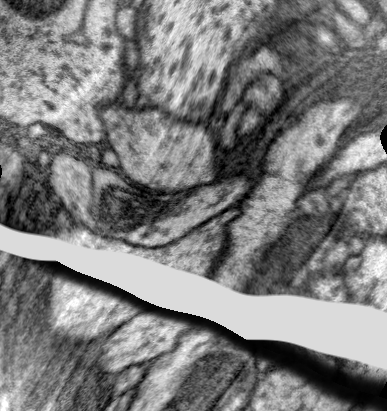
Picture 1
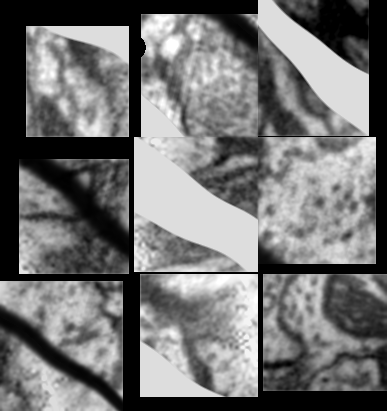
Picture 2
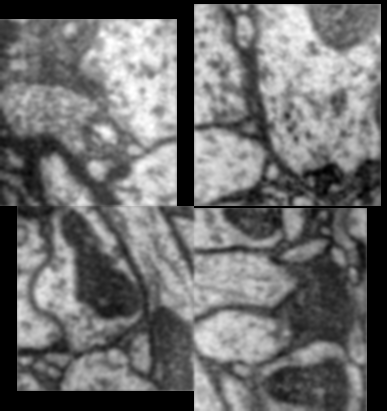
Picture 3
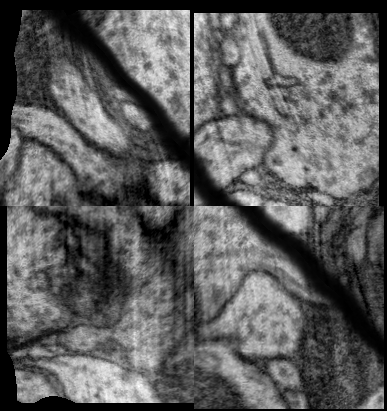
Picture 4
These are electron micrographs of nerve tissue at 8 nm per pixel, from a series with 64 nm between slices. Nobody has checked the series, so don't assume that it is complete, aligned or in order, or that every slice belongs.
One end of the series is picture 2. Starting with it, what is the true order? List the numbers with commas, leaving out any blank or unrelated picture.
2, 3, 1, 4

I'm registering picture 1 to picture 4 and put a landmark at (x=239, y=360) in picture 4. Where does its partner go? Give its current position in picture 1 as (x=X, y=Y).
(x=176, y=355)

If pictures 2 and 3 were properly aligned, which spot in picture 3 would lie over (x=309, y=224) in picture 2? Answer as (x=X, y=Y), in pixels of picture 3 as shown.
(x=316, y=110)

